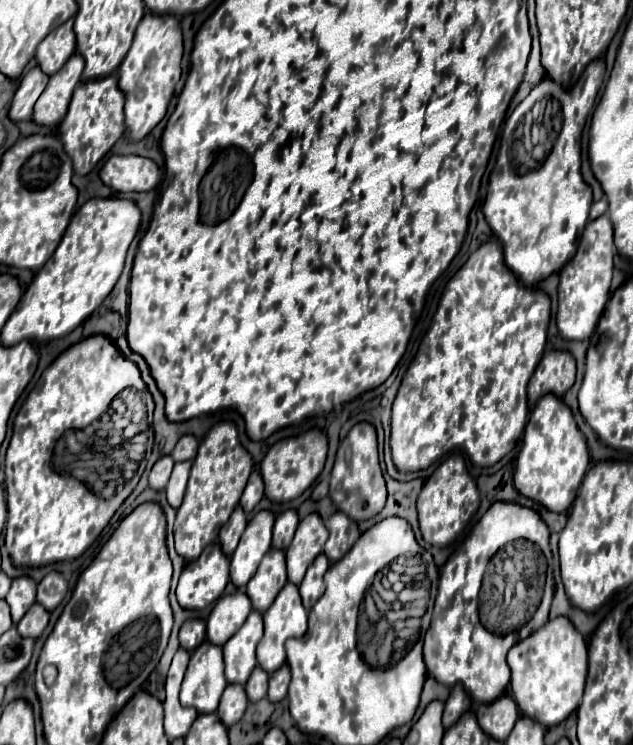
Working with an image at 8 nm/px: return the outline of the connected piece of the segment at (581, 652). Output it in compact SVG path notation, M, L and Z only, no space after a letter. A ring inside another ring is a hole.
M567 618L549 620L529 638L517 642L507 654L507 664L511 668L513 698L531 720L551 728L579 708L587 678L587 644Z

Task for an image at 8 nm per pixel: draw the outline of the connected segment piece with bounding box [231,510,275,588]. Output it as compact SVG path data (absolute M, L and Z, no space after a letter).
M261 510L245 528L245 536L241 536L241 544L231 556L231 582L237 588L247 586L261 558L269 552L273 522L275 516L269 510Z

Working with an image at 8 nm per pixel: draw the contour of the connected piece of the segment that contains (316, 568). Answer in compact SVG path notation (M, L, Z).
M319 554L313 564L309 566L303 582L299 584L299 592L303 598L303 606L305 610L311 610L313 604L321 598L321 594L325 592L325 584L323 584L323 574L329 568L329 560L325 554Z

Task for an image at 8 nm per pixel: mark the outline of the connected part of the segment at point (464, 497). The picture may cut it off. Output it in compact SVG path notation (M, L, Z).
M451 456L425 482L419 500L417 500L417 512L419 512L419 526L423 540L433 546L447 546L451 544L463 526L467 526L469 518L479 508L479 492L477 486L471 486L471 476L467 474L466 464L462 456Z

